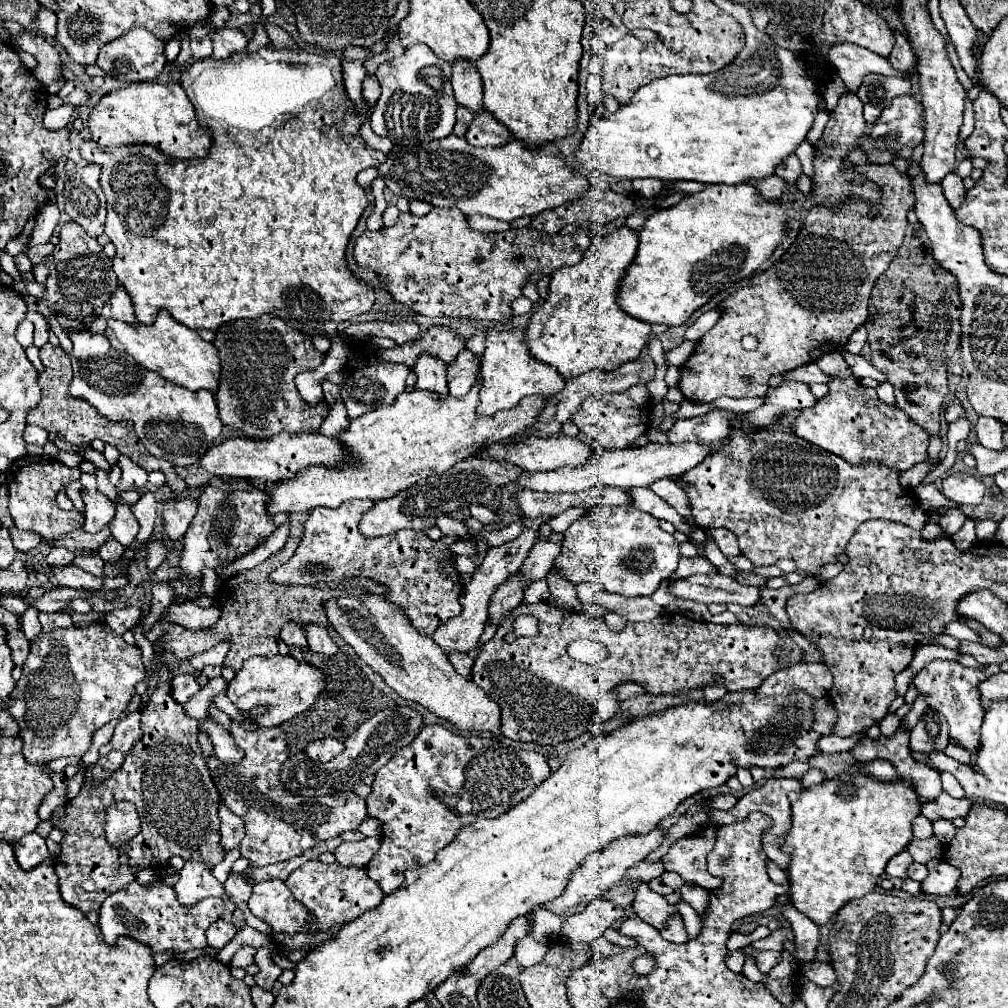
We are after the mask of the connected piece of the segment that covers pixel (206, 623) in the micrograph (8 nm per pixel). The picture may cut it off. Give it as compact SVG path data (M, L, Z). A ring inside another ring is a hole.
M194 601L190 603L182 603L182 605L170 605L164 613L162 619L168 623L180 623L186 625L188 629L202 629L202 627L210 627L218 621L218 607L212 605L208 609L198 607Z

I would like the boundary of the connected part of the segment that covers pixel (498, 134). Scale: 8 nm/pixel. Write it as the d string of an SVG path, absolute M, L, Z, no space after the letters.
M486 109L474 117L466 133L466 141L476 147L502 147L510 139L512 137L506 133L506 127L502 127L502 123L498 123Z

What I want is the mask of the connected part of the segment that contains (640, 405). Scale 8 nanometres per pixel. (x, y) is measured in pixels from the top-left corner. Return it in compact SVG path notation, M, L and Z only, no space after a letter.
M634 385L622 395L596 395L586 399L582 407L574 413L572 423L590 439L598 441L604 449L626 449L634 439L648 429L648 407L650 397L646 385Z

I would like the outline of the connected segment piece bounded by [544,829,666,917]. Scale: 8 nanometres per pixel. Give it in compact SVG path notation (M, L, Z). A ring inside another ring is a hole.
M654 829L646 835L634 835L634 837L626 837L626 839L618 839L614 841L606 851L602 853L596 853L596 855L590 855L584 863L580 863L572 875L570 875L570 881L564 889L564 893L560 897L556 897L554 901L546 903L544 907L548 911L552 911L554 915L562 915L562 917L570 917L570 915L576 915L580 913L586 903L590 903L592 899L596 899L596 895L604 895L616 881L622 879L622 875L626 873L626 869L630 869L632 865L636 865L638 861L642 861L650 851L654 851L660 843L662 843L662 837L664 837L666 831L660 831L660 829Z

